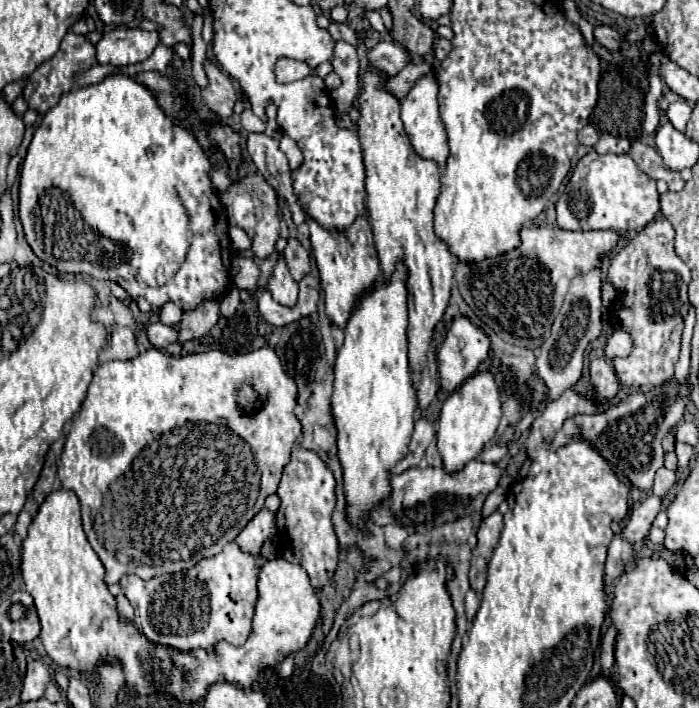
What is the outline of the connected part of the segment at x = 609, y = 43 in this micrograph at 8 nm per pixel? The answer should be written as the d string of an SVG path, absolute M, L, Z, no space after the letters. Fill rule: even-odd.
M596 27L594 29L594 37L598 39L600 45L604 45L608 51L620 51L620 45L624 41L624 37L612 29L612 27Z

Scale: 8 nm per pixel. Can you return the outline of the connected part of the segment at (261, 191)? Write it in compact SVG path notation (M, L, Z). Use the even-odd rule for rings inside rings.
M255 173L253 175L247 175L244 179L240 179L240 181L234 181L224 193L222 193L222 203L224 203L224 207L226 207L226 211L228 211L228 215L230 215L230 221L234 223L234 225L242 225L246 231L248 231L248 235L252 237L252 251L256 253L256 257L260 257L260 259L264 259L264 257L268 257L268 255L272 255L274 253L274 243L278 241L278 237L280 237L280 217L278 217L278 203L276 203L276 193L272 191L272 187L264 181L264 177L262 177L261 173ZM236 197L250 197L250 201L252 201L252 215L244 215L244 219L246 221L236 221L236 217L234 217L234 209L232 209L232 203L234 203L234 199Z

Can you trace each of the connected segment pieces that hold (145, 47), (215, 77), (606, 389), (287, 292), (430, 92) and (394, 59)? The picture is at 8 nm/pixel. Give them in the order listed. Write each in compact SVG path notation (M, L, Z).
M112 29L106 31L104 37L96 43L96 59L100 65L126 67L134 63L142 63L148 59L158 45L158 31L142 31L142 29Z
M212 61L204 63L204 71L208 75L208 87L202 89L202 103L210 113L214 113L218 119L226 121L234 111L236 103L236 89L228 75L224 75Z
M598 357L596 361L590 363L590 379L596 387L598 399L602 399L602 401L610 401L620 389L616 371L612 369L612 365L604 357Z
M280 257L274 265L274 271L268 279L268 291L280 305L292 305L298 299L298 283L292 279L284 257Z
M424 75L420 77L410 93L402 99L402 123L404 131L410 137L410 143L414 151L424 157L424 159L434 159L440 167L444 167L444 159L448 157L450 150L448 145L448 135L444 129L444 123L438 113L438 81L434 75Z
M382 41L368 51L368 59L378 71L394 77L410 63L410 53L400 43Z

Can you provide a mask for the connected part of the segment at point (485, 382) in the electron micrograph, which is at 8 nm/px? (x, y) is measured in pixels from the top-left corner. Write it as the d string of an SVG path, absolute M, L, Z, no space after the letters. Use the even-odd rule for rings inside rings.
M488 369L474 373L454 393L450 393L442 405L436 433L438 451L444 459L444 467L448 471L458 471L460 467L464 467L464 463L476 459L484 445L494 437L500 415L500 391L494 375Z

